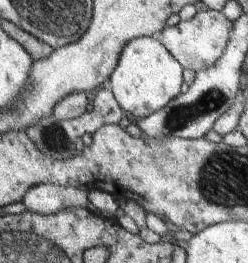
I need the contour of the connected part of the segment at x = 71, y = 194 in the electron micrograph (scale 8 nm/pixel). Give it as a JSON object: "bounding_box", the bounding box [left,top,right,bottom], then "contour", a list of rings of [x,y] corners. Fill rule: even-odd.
{"bounding_box":[23,184,88,215],"contour":[[[40,184],[24,196],[23,205],[29,212],[50,215],[58,214],[66,208],[86,208],[88,202],[88,192],[84,189]]]}

